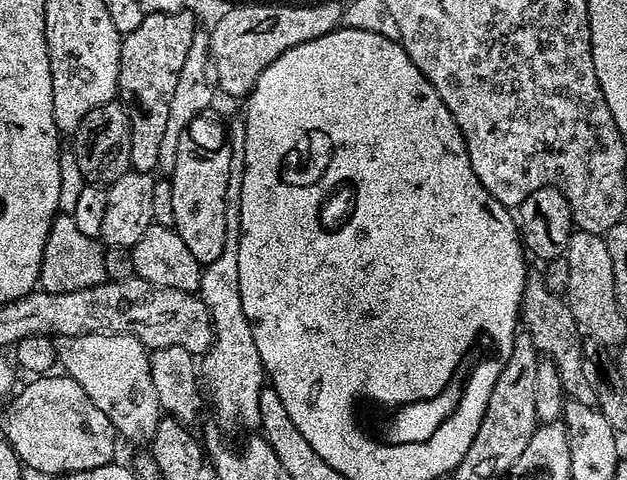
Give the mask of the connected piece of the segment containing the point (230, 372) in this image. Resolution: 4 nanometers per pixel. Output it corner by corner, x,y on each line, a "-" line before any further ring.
238,118
228,126
230,143
229,184
225,192
224,252
216,260
205,263
202,271
200,297
210,309
214,321
214,343
200,358
200,378
214,389
214,410
224,417
235,414
246,426
257,427
262,413
258,405
267,381
262,368
260,352
256,352
256,340
252,340
252,328
248,316
244,316
244,304
240,296
240,236
243,225
240,222
240,196
243,188
243,168
246,166
246,124

